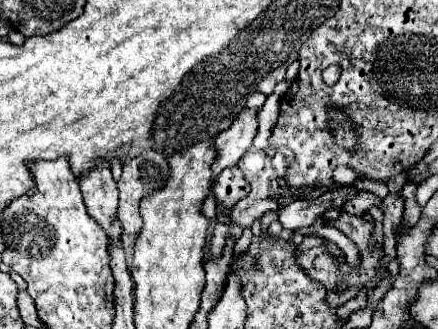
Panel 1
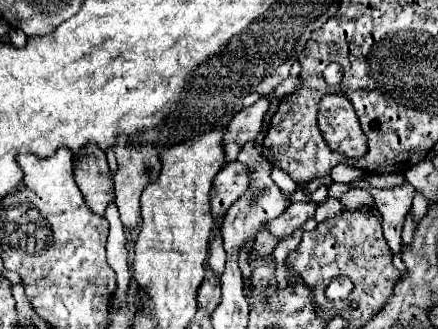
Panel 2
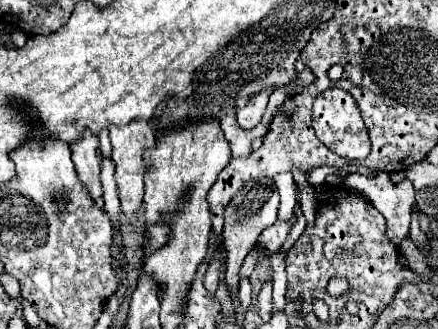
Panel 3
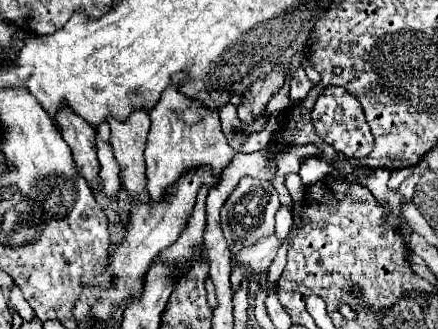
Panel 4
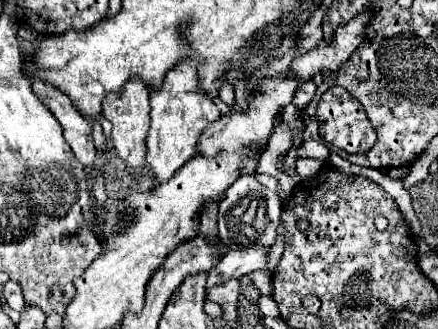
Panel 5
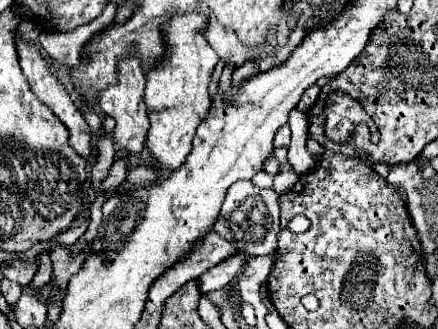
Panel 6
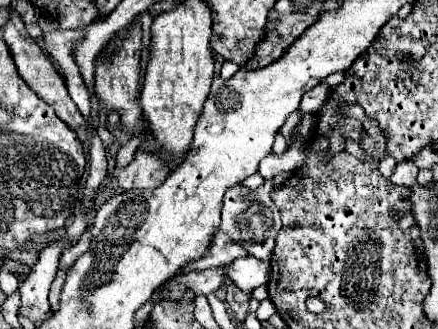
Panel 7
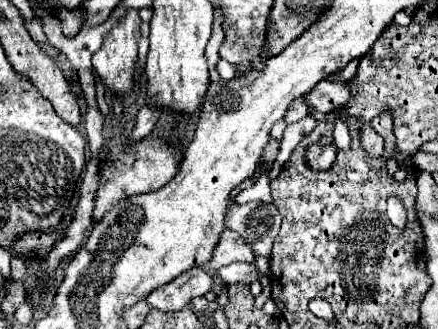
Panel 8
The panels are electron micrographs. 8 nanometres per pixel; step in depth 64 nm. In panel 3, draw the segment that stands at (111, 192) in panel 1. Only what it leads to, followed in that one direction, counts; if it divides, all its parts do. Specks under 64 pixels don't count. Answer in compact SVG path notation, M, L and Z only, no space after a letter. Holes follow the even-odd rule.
M90 132L84 134L84 140L78 140L72 148L72 162L76 166L78 178L92 196L98 208L104 206L102 200L102 184L100 184L100 168L102 168L102 152L98 146L98 138Z

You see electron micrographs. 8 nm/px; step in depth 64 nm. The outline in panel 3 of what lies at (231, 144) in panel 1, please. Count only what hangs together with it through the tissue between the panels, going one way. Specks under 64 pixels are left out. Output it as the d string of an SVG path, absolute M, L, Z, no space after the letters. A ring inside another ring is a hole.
M272 88L262 90L260 94L252 96L252 100L250 100L244 108L236 110L236 122L238 122L238 126L240 126L240 128L244 128L244 130L252 130L254 126L258 126L258 124L260 124L262 114L264 114L266 104L268 104L270 94L272 94Z

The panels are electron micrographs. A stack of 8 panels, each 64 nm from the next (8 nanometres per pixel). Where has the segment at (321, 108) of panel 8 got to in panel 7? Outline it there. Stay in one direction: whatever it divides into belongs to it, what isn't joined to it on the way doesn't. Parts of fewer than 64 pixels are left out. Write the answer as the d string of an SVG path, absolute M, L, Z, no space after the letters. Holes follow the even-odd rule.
M318 84L316 88L312 88L308 94L304 94L304 100L300 104L300 110L304 114L314 114L318 112L322 106L324 106L324 100L328 98L328 92L330 88L324 86L324 84Z

